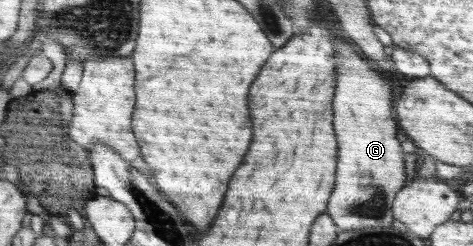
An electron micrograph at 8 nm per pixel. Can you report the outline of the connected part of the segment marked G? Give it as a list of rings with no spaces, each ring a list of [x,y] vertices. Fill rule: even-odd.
[[[340,33],[337,37],[332,37],[333,47],[335,47],[335,79],[337,79],[337,87],[335,87],[335,97],[333,97],[333,127],[335,127],[335,135],[337,135],[337,145],[339,145],[339,157],[337,157],[337,179],[335,179],[335,189],[331,193],[331,209],[327,209],[327,215],[335,219],[335,225],[339,226],[342,230],[356,230],[359,228],[369,228],[375,226],[389,227],[393,223],[393,197],[395,193],[402,191],[403,185],[407,182],[408,175],[405,175],[405,161],[403,160],[403,151],[401,151],[401,141],[395,137],[397,129],[395,129],[395,117],[393,117],[393,79],[389,79],[387,74],[377,68],[375,62],[371,58],[367,58],[362,49],[359,48],[354,42],[345,41],[340,39]]]

